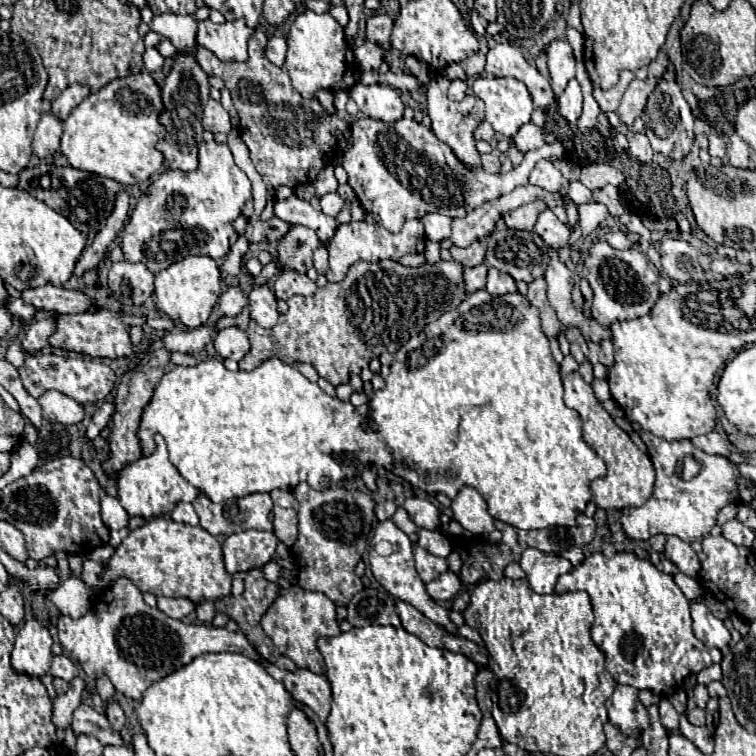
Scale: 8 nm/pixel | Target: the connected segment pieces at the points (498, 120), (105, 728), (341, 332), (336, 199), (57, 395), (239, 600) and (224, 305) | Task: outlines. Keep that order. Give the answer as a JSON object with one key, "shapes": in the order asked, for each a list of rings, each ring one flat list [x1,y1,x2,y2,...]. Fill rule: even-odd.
{"shapes":[[[481,74,473,82,473,92,485,102,485,118,491,122,497,134,511,138,523,124,531,120,533,102,529,90,515,78]],[[81,704,75,714,73,714,73,722,71,728,75,732,75,736,85,734,85,736,95,736,103,746,129,746,127,742,123,742,121,734,115,732,109,724,109,720,105,718,105,714,99,714,97,710,93,710,87,704]],[[393,260,377,264,357,262,349,268,347,280,327,282,313,296,293,296,287,302,289,310,279,316,273,328,265,330,251,320,247,328,251,350,239,362,239,368,249,372,263,360,277,356,285,364,311,364,333,386,349,384,351,372,359,374,383,352,395,354,411,338,413,328,419,334,421,328,435,322,443,312,455,310,465,296,463,266,455,260,441,260,439,264,425,264,421,268,405,268],[359,296,367,296,367,314]],[[333,192,333,194,325,194,325,196,321,196,319,204,321,204,321,212,323,212,323,214,335,218,335,216,339,214,339,210,345,206,345,200,343,200,337,192]],[[47,390,39,398,39,404,43,410,43,418,47,418,49,422,79,424,83,420,83,406,57,390]],[[251,570,251,572,247,574,247,578,245,578,245,592,243,592,241,596,227,596,227,598,219,598,219,600,215,602,215,610,221,612,221,614,227,614,229,618,233,618,233,620,239,624,239,630,249,638,249,642,255,646,255,650,257,650,267,662,275,662,275,660,281,656,281,652,275,648,275,644,271,642,271,638,263,632,259,620,261,620,263,612,273,604,273,600,277,598,277,594,279,594,279,588,277,588,275,582,265,580,265,576,263,576,261,570]],[[239,286,227,288,219,298,219,314,221,316,237,316,247,306,247,296,243,296]]]}

